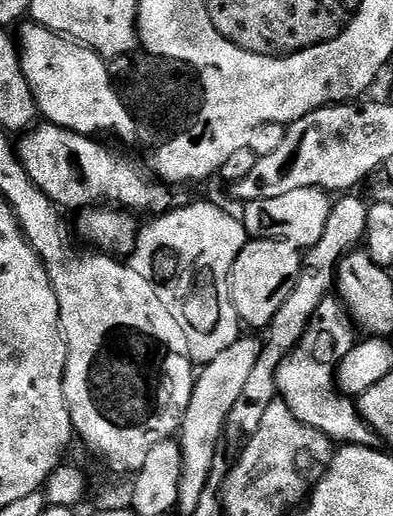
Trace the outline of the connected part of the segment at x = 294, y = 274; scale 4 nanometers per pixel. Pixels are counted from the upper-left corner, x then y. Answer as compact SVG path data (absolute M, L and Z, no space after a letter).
M190 200L184 206L174 206L166 213L147 221L150 223L139 234L139 219L121 208L87 208L77 218L77 233L81 237L83 234L88 241L95 242L99 251L122 255L134 246L134 255L128 258L128 264L133 270L140 272L140 276L144 276L148 284L152 284L164 308L172 312L172 317L176 319L176 324L180 324L180 332L186 341L185 349L191 362L195 364L211 362L216 356L220 356L220 352L224 352L224 348L231 346L239 338L238 314L250 326L269 326L280 306L288 300L293 286L301 276L304 263L303 251L291 242L263 238L248 241L241 217L237 213L229 214L224 207L217 206L214 202Z

